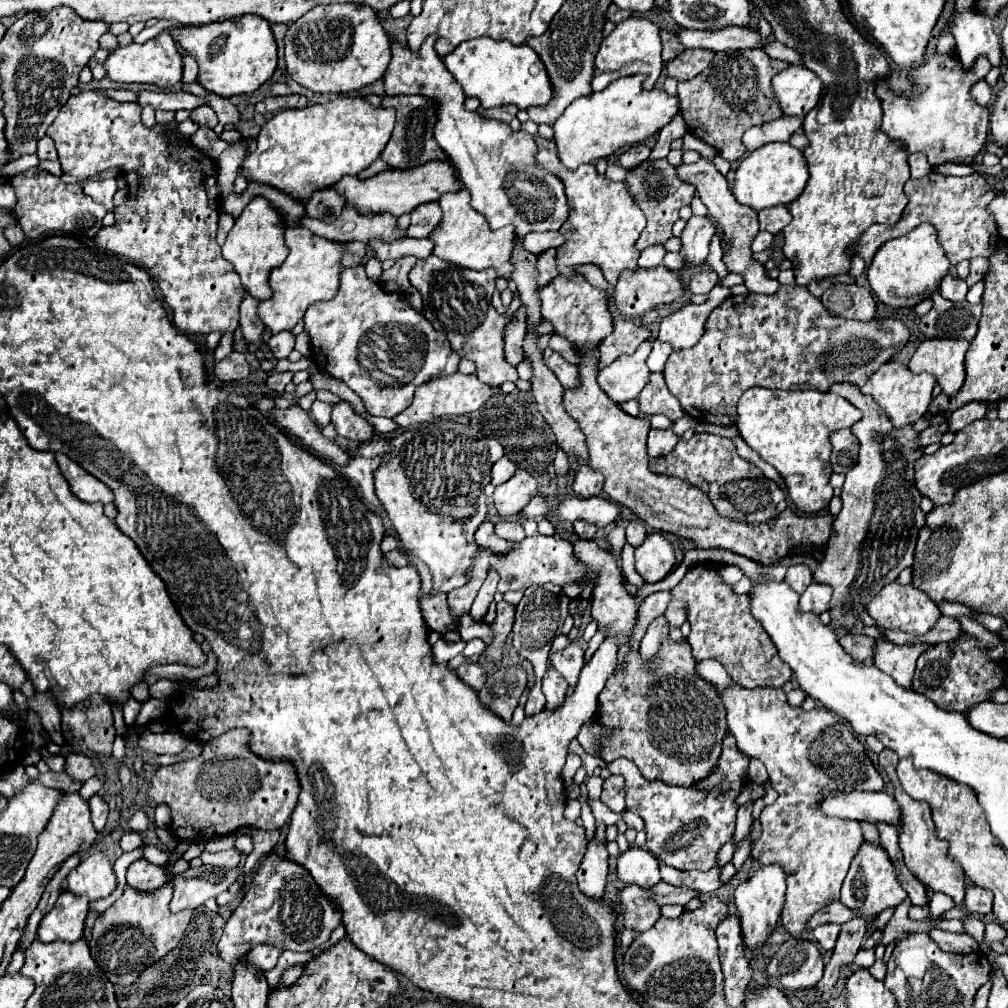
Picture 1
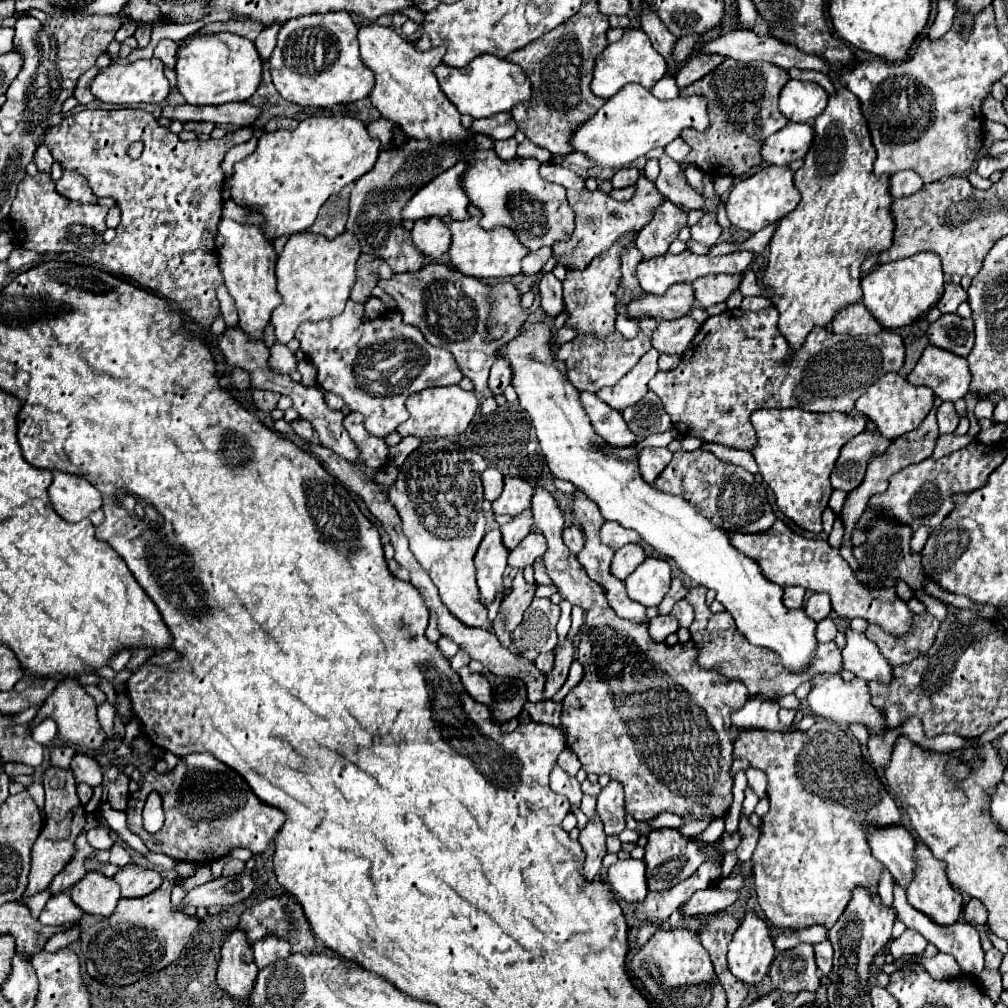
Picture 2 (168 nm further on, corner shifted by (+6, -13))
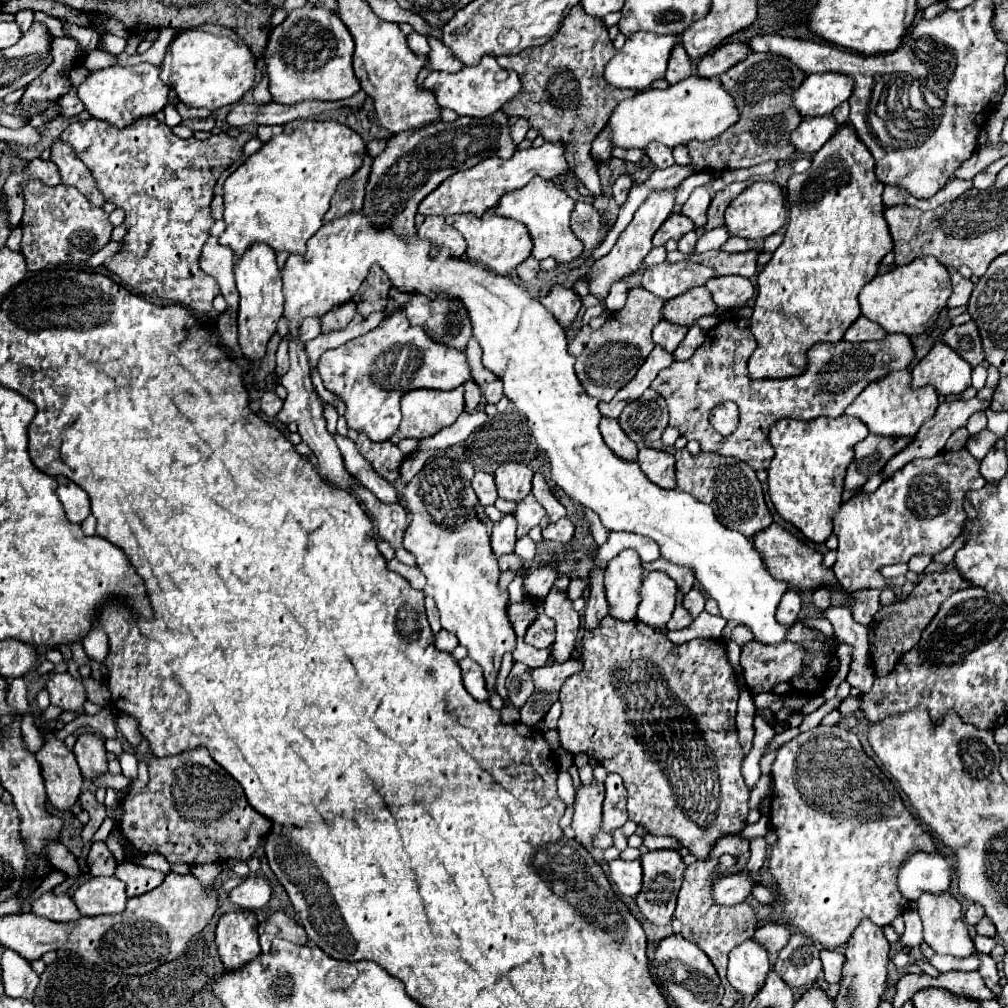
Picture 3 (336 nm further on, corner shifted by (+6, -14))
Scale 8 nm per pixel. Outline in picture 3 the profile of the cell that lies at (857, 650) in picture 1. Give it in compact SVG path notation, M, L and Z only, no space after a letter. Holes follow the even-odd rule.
M756 640L746 642L742 646L742 668L744 668L746 684L752 688L752 692L770 692L778 682L792 680L804 668L806 656L808 656L808 650L796 642L774 644L774 646L758 644Z

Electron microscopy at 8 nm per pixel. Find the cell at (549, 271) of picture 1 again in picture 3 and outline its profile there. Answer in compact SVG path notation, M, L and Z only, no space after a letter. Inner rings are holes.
M554 284L550 288L550 292L540 300L546 310L562 324L562 326L568 326L572 324L572 320L576 318L578 310L580 310L580 298L578 294L574 294L572 288L566 288L562 284Z

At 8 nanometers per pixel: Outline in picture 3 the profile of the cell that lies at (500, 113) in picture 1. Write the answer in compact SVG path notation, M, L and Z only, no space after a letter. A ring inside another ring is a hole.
M510 118L510 134L512 134L512 140L516 144L520 144L528 132L528 122L522 120L522 118Z

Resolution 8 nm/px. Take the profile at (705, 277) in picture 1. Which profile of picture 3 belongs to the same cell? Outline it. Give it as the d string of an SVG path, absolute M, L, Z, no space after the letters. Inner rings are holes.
M744 276L710 278L706 282L706 288L710 290L712 300L720 310L742 308L754 296L754 286Z

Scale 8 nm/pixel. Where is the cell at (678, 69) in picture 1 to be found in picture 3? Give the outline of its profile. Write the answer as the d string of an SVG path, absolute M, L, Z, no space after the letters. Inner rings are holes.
M726 42L726 44L720 44L714 52L706 54L698 62L696 74L700 78L718 78L722 72L726 72L728 68L732 68L734 64L738 64L748 54L750 54L750 50L746 48L744 42Z

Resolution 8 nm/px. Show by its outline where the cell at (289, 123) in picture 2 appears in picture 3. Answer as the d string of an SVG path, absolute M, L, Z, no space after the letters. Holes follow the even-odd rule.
M258 126L258 138L262 142L268 142L272 136L282 134L282 132L284 132L284 126Z

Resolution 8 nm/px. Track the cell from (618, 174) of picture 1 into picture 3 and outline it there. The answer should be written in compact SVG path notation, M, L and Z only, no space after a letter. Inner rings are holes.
M750 54L746 60L734 64L728 72L724 72L720 76L720 82L722 82L724 90L736 102L736 108L740 112L738 122L714 140L708 140L708 142L692 140L688 144L688 150L690 150L688 166L674 164L666 170L654 170L646 182L632 186L626 202L620 206L616 224L612 226L601 245L593 251L591 257L599 259L613 248L622 230L630 224L634 212L642 206L642 202L646 202L646 196L650 192L652 194L668 192L668 190L676 188L684 178L688 178L690 174L696 174L696 172L752 168L752 166L758 166L768 160L774 160L774 162L788 160L794 152L794 148L790 148L790 142L788 142L790 132L802 122L798 112L794 112L794 106L790 104L790 92L794 88L798 88L798 84L802 84L804 78L806 78L806 74L800 72L800 68L796 68L794 64L790 64L790 60L776 56L776 54Z

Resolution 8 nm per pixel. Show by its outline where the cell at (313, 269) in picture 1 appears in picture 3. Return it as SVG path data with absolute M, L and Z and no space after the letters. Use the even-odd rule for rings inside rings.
M360 212L324 224L306 242L306 252L290 254L282 268L286 296L284 318L288 324L300 324L310 316L320 318L332 308L346 304L374 262L382 266L402 292L416 290L426 296L442 292L460 298L470 312L474 338L484 350L484 366L504 382L504 396L526 416L536 444L550 460L554 484L570 498L594 510L608 530L648 536L658 542L662 558L694 570L702 590L718 602L720 616L748 626L756 642L786 642L792 626L780 624L776 610L788 586L768 574L762 558L754 552L752 540L722 526L710 506L686 492L652 484L640 470L636 458L624 460L614 456L600 438L598 400L582 392L574 372L574 356L568 354L566 334L540 300L532 300L530 294L508 276L498 276L480 264L454 258L446 248L432 258L430 248L430 242L418 238L404 242L388 230L376 230Z

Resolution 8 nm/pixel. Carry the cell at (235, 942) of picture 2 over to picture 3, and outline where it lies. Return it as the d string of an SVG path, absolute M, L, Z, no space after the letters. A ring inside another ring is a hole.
M236 910L228 912L228 916L222 916L216 926L216 946L220 960L224 964L224 970L236 970L246 966L250 960L260 956L260 946L258 946L258 920L252 910Z

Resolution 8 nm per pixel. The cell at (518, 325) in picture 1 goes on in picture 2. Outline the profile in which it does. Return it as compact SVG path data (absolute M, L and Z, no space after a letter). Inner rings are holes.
M498 359L490 369L488 387L494 395L502 395L508 385L510 385L510 365L506 363L506 359Z

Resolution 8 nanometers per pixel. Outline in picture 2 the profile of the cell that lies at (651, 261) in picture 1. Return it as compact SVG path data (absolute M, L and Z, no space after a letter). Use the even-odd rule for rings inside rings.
M684 251L680 255L666 253L662 257L654 257L654 259L642 261L638 265L638 281L640 281L640 287L646 293L662 295L662 293L666 293L666 289L670 285L676 285L676 283L692 283L694 279L698 279L702 275L708 275L708 273L744 273L752 259L754 259L754 253L752 251L734 251L734 253L728 253L728 255L720 255L720 257L696 255L692 251Z

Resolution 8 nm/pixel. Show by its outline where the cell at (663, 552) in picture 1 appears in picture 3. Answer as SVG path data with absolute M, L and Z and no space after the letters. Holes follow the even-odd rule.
M652 570L644 576L640 586L640 604L636 618L652 628L666 624L674 612L676 602L676 582L658 570Z

